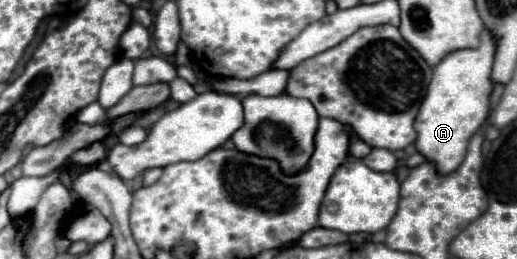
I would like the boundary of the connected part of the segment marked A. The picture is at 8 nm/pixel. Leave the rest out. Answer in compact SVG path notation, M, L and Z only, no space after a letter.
M485 30L479 48L451 52L451 56L445 56L433 70L433 80L415 118L415 148L427 162L435 164L435 172L439 176L451 174L463 162L471 136L487 118L489 94L493 92L493 82L489 78L493 56L495 42Z

